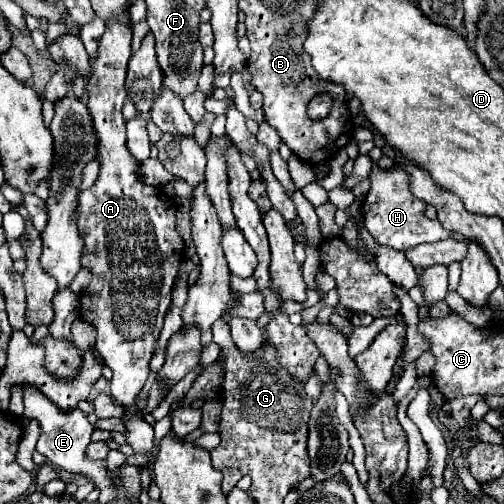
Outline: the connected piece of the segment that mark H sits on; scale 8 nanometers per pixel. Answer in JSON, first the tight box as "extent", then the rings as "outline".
{"extent":[361,166,451,250],"outline":[[[395,166],[389,170],[381,170],[381,168],[371,170],[371,188],[367,196],[363,198],[361,212],[363,212],[363,222],[369,234],[379,244],[385,244],[393,250],[409,250],[423,242],[437,242],[437,240],[449,238],[451,230],[445,230],[439,224],[439,220],[433,220],[433,222],[427,220],[423,216],[423,208],[425,204],[421,200],[411,198],[405,172],[399,172],[399,168]]]}

